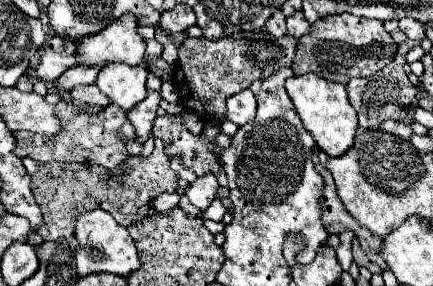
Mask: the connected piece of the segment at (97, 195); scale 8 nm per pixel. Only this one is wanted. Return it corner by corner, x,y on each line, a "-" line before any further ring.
154,139
154,151
148,157
128,157
114,171
106,171
98,165
82,165
82,163
34,163
34,159
22,159
30,179
32,193
36,203
42,209
42,227
38,233
44,241
56,241
62,237
74,235
74,221
86,209
104,209
108,211
120,225
128,227
134,221
140,221
148,215
154,199
162,193
174,193
178,189
178,175
170,169
164,143

